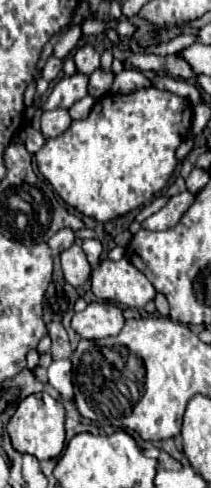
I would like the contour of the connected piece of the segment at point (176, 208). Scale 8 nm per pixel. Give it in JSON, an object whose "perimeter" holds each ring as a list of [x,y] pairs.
{"perimeter":[[[187,190],[177,194],[177,196],[173,196],[173,198],[169,198],[169,202],[159,212],[149,216],[141,226],[145,230],[167,230],[167,228],[173,228],[179,222],[179,218],[187,212],[187,208],[191,206],[193,198],[195,196],[191,192],[187,192]]]}

